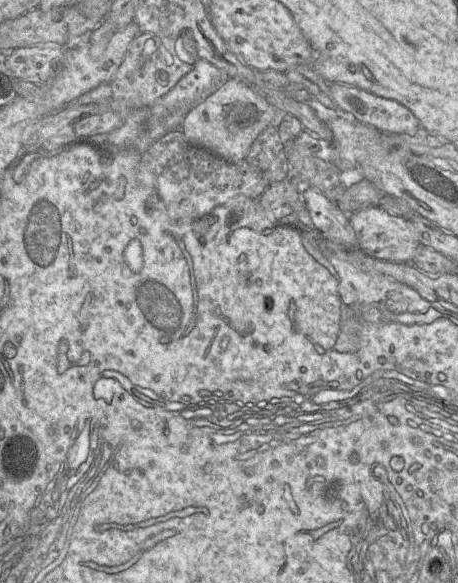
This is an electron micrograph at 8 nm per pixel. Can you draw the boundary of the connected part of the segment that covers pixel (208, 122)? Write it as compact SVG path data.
M228 79L213 95L197 104L188 113L181 126L181 131L191 144L207 149L227 162L239 163L246 159L250 146L259 134L270 125L277 128L285 114L240 80Z

